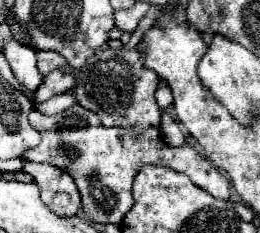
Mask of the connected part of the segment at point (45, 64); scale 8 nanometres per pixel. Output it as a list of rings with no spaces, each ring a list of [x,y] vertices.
[[[38,50],[38,52],[36,52],[36,62],[38,62],[38,70],[40,70],[42,76],[50,74],[50,72],[56,70],[56,68],[66,68],[66,72],[74,74],[74,70],[70,68],[68,60],[62,58],[58,52],[44,52],[44,50]]]

